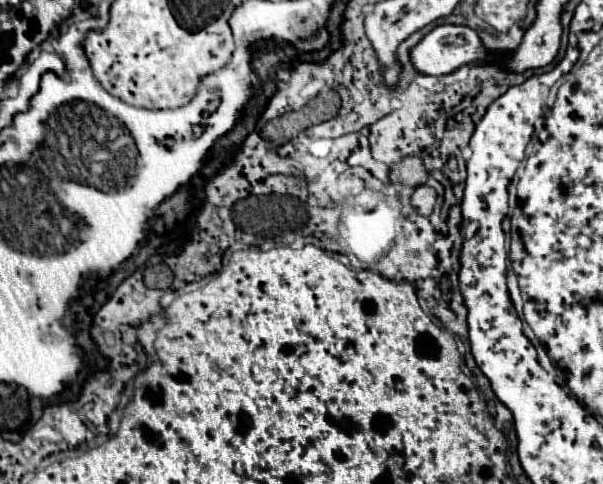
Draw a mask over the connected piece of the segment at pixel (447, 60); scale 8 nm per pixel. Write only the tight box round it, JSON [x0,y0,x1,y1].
[410,24,492,76]

